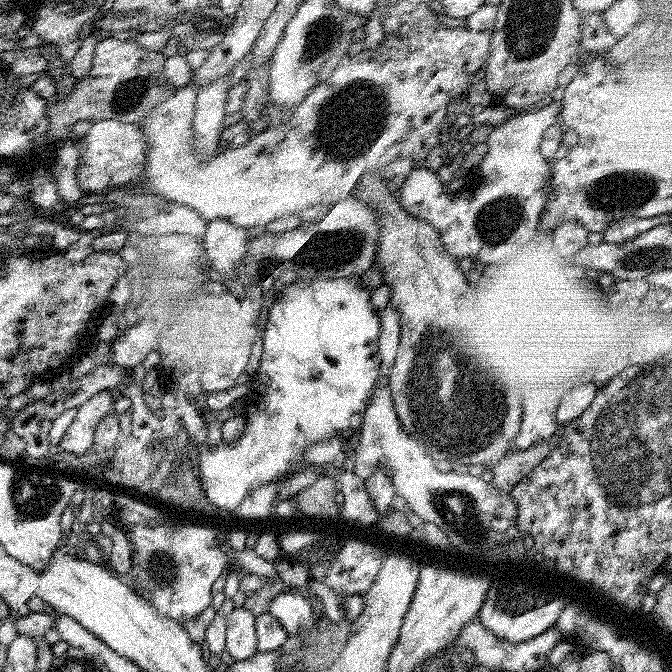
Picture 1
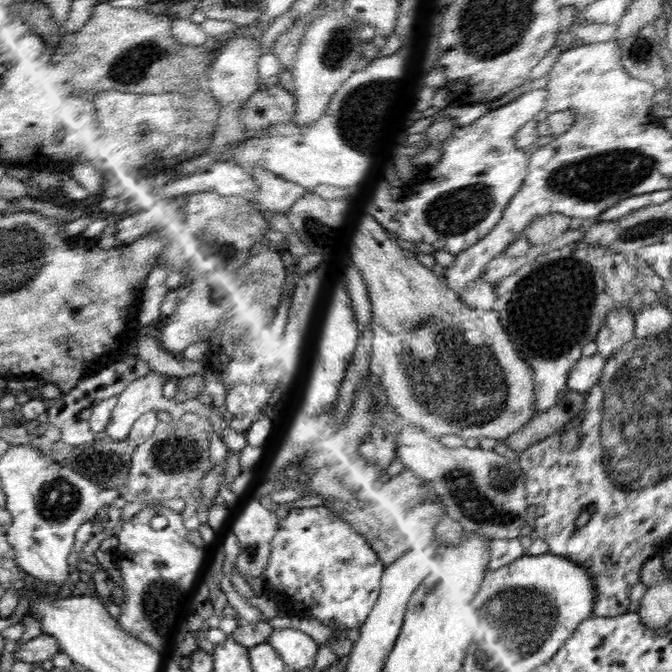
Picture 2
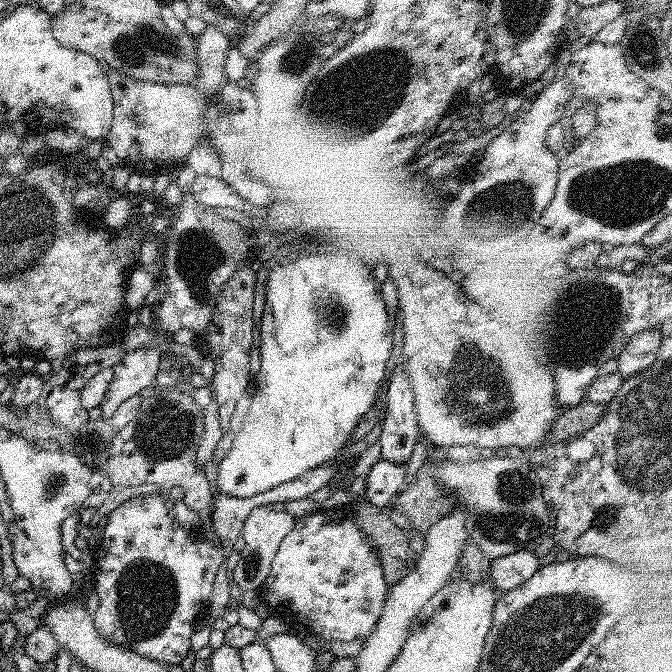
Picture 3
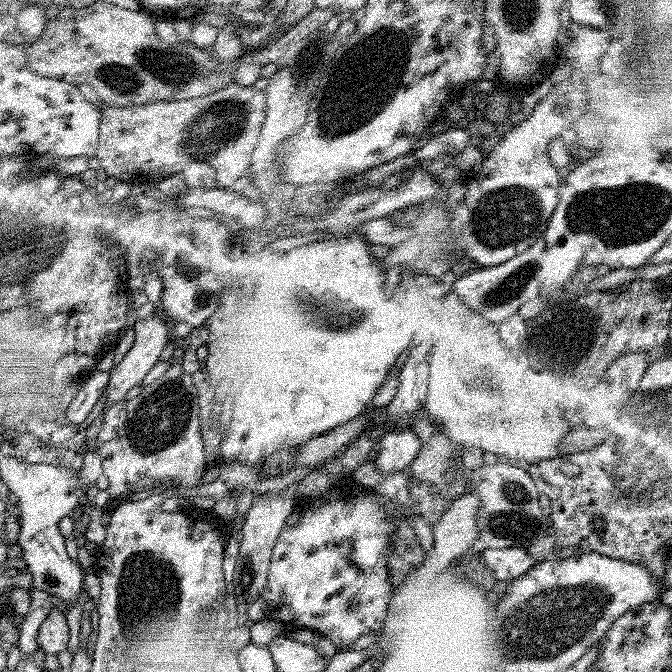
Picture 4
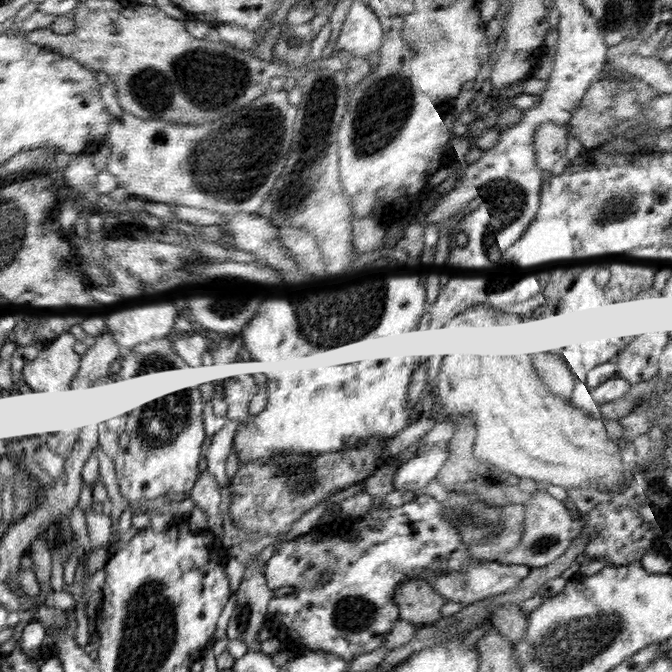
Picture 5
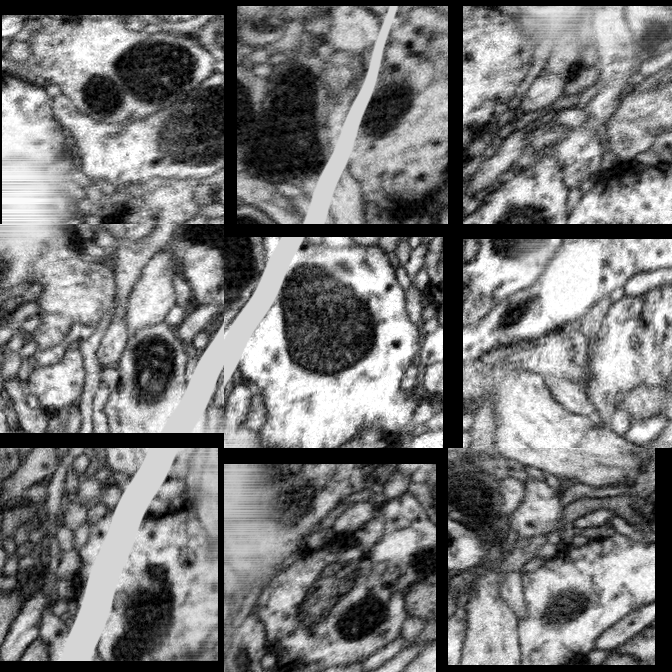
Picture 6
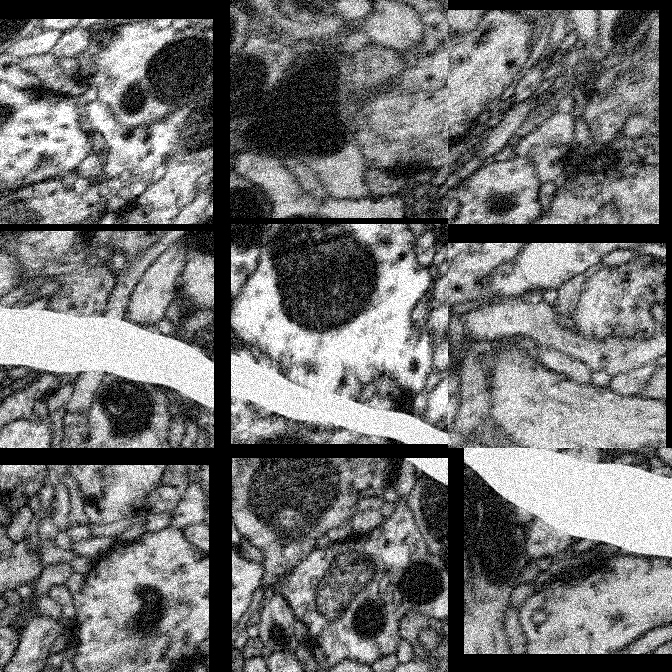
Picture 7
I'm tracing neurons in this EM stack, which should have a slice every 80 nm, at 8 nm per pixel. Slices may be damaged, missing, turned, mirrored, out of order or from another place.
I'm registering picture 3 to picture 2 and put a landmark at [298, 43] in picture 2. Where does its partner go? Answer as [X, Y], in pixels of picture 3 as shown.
[261, 48]

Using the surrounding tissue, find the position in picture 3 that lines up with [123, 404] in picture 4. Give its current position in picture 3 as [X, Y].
[129, 402]

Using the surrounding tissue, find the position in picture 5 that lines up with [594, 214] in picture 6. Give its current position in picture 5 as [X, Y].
[564, 206]

